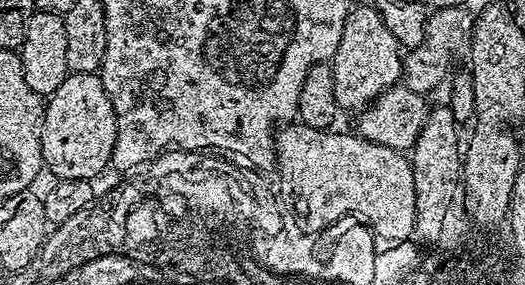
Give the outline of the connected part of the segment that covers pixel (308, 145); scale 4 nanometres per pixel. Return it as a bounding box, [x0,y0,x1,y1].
[274,121,418,241]

